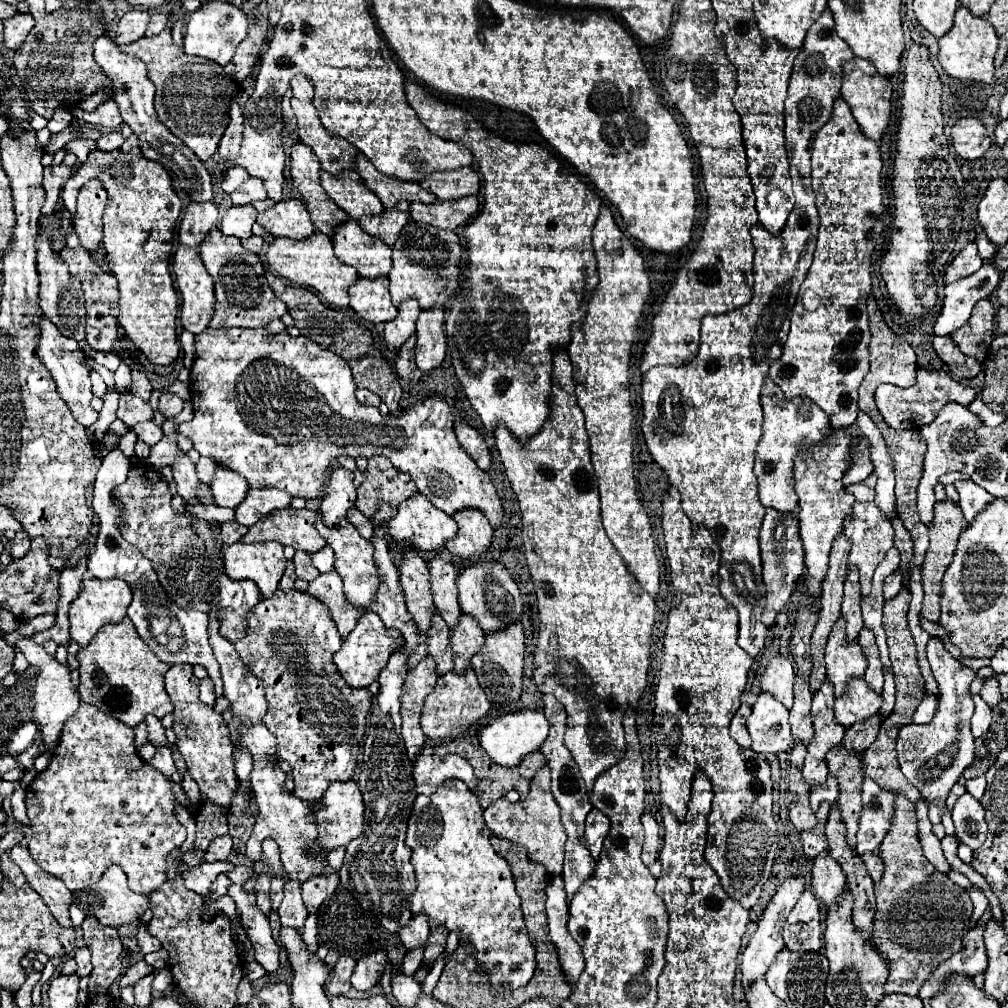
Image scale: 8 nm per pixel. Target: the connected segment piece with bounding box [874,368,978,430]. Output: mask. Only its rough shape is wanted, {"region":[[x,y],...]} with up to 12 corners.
{"region":[[918,370],[910,388],[880,384],[876,406],[890,428],[930,424],[948,402],[978,394],[942,370]]}

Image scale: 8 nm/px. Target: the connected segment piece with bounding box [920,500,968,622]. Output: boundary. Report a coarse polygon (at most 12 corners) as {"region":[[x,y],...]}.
{"region":[[936,502],[922,566],[920,616],[938,622],[940,580],[968,526],[958,504]]}

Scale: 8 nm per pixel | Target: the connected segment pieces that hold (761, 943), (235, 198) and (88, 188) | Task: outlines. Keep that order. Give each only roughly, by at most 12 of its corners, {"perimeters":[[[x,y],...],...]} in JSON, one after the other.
{"perimeters":[[[790,878],[772,896],[742,952],[742,988],[764,978],[784,948],[780,932],[804,892]],[[246,180],[230,194],[236,206],[266,200],[262,180]],[[98,178],[78,192],[74,228],[80,246],[96,250],[102,240],[106,190]]]}

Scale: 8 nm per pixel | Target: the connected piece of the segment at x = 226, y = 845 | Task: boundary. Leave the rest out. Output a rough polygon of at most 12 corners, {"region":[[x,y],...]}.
{"region":[[228,834],[210,842],[204,862],[226,860],[232,848]]}

